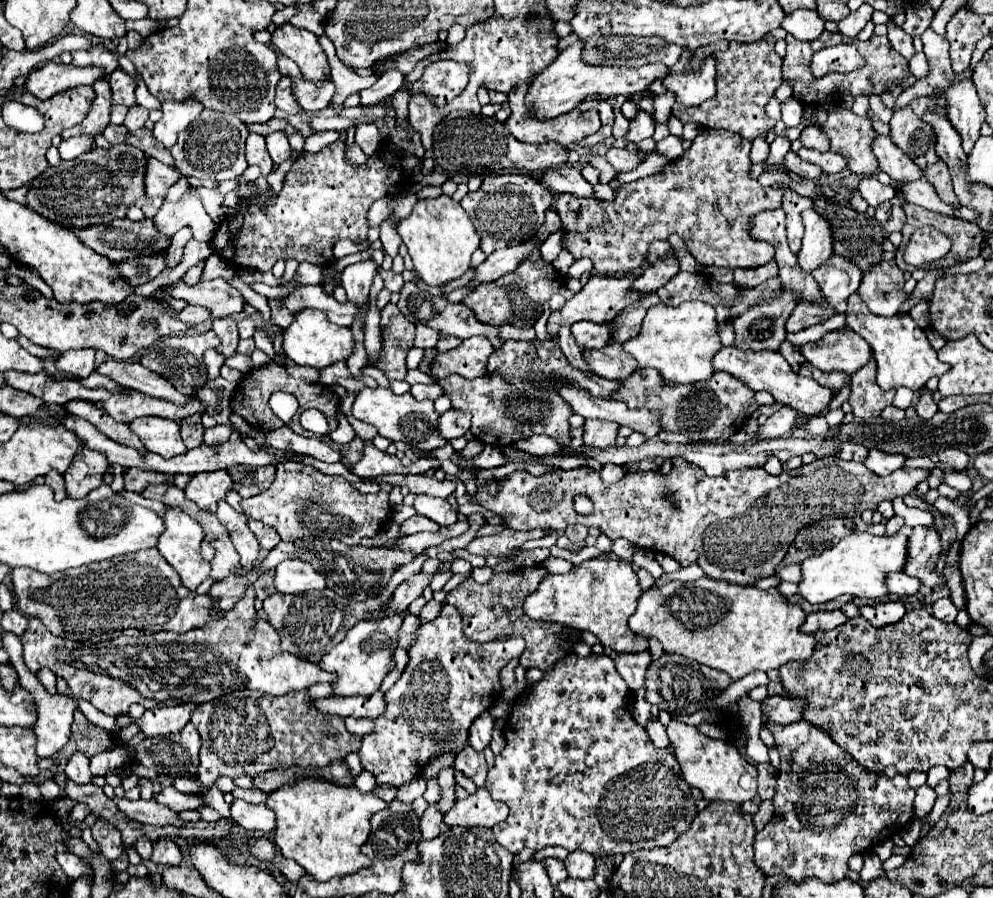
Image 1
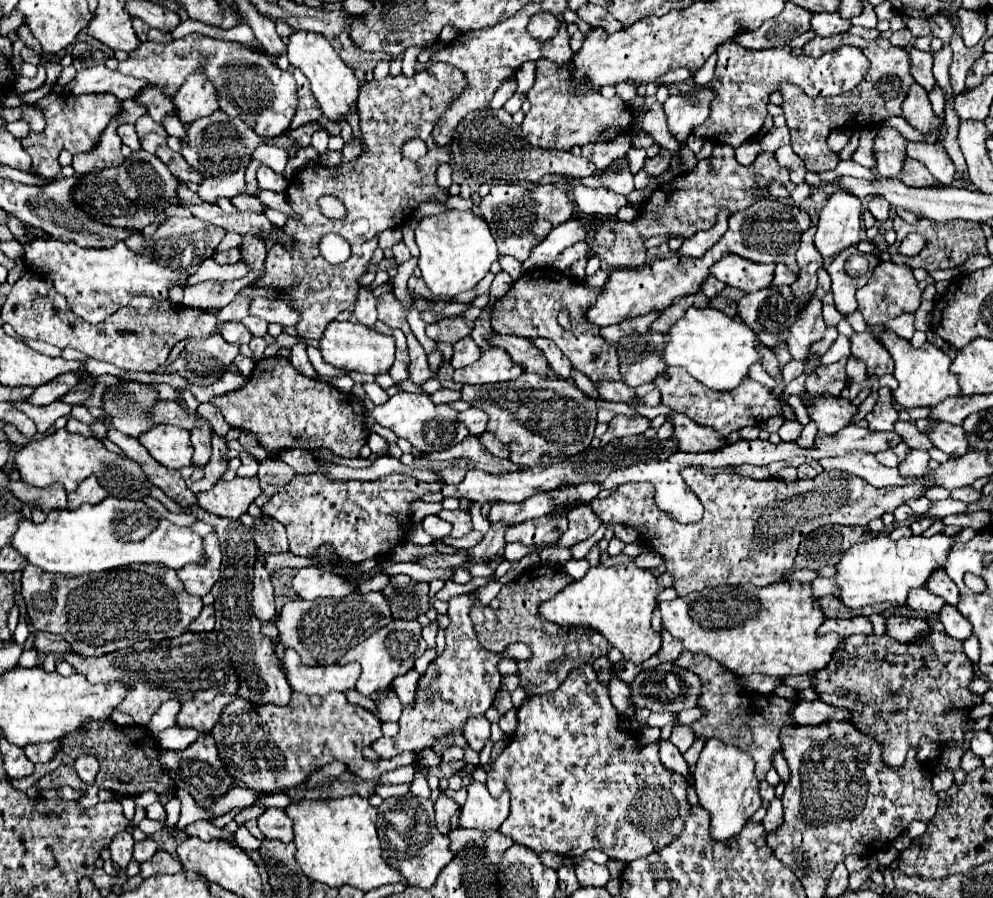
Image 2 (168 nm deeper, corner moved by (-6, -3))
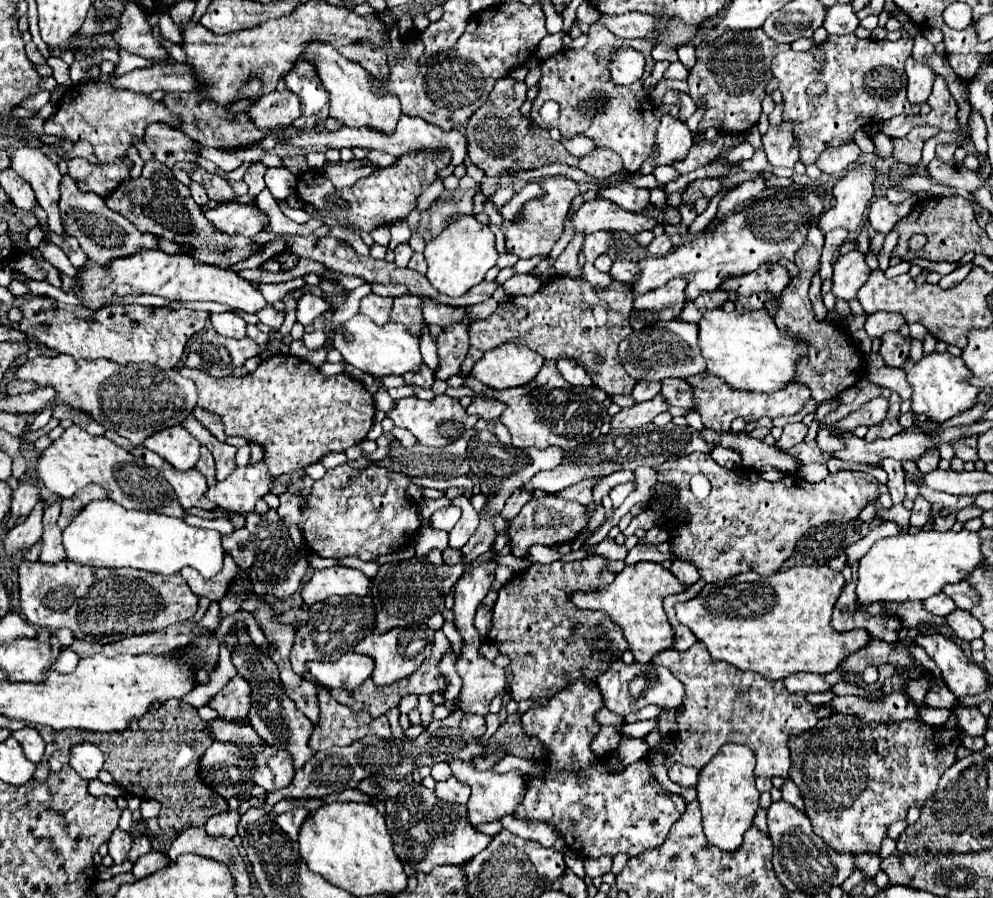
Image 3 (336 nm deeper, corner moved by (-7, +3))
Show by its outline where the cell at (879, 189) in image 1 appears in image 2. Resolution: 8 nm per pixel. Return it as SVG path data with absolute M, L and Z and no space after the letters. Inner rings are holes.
M874 196L874 198L868 202L868 210L872 212L872 216L874 216L876 220L882 220L882 222L890 216L890 204L888 204L886 198L882 198L882 196Z

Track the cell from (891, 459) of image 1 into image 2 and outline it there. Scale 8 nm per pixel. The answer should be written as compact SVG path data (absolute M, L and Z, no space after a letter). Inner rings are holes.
M910 448L906 458L898 464L898 472L904 478L918 478L918 476L922 476L928 470L928 460L930 460L930 456L928 456L926 450Z

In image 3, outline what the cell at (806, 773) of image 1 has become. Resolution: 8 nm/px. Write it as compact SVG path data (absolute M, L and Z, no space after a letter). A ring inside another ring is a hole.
M833 714L825 720L819 720L813 730L807 730L805 734L793 736L789 740L789 778L801 790L801 796L805 800L805 812L817 836L821 836L837 852L877 854L889 824L895 820L905 820L911 806L921 808L925 800L931 798L943 772L957 762L959 746L961 738L957 726L931 728L927 724L911 720L895 724L871 724L855 720L855 716Z

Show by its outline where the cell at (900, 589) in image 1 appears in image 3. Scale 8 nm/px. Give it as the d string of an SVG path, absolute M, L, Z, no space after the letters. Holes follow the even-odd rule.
M935 594L933 598L927 598L923 604L925 604L925 610L935 616L949 616L951 612L957 610L955 602L947 598L947 594Z

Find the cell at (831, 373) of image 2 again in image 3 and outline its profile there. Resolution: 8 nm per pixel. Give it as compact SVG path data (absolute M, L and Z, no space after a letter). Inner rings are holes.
M811 226L805 244L795 254L795 264L799 266L799 276L795 276L791 280L791 284L783 290L775 322L783 332L799 334L799 336L803 336L803 340L809 340L809 356L807 356L807 362L803 360L797 368L797 374L799 374L797 382L809 386L813 400L827 402L827 400L835 400L843 390L853 388L863 378L865 360L863 360L863 352L853 342L851 334L845 330L843 324L815 320L807 292L809 292L809 282L811 282L813 274L819 270L821 250L823 250L823 232L817 226Z

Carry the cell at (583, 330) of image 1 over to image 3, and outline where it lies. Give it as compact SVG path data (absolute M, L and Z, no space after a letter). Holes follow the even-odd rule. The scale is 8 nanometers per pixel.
M671 278L667 284L643 294L635 296L635 310L631 314L631 326L635 330L647 328L655 322L677 320L683 310L687 282L683 278Z

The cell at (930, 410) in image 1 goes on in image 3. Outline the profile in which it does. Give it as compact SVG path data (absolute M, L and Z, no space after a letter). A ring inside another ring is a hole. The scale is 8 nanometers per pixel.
M969 436L969 438L961 438L953 444L957 458L961 458L963 462L977 462L977 436Z

